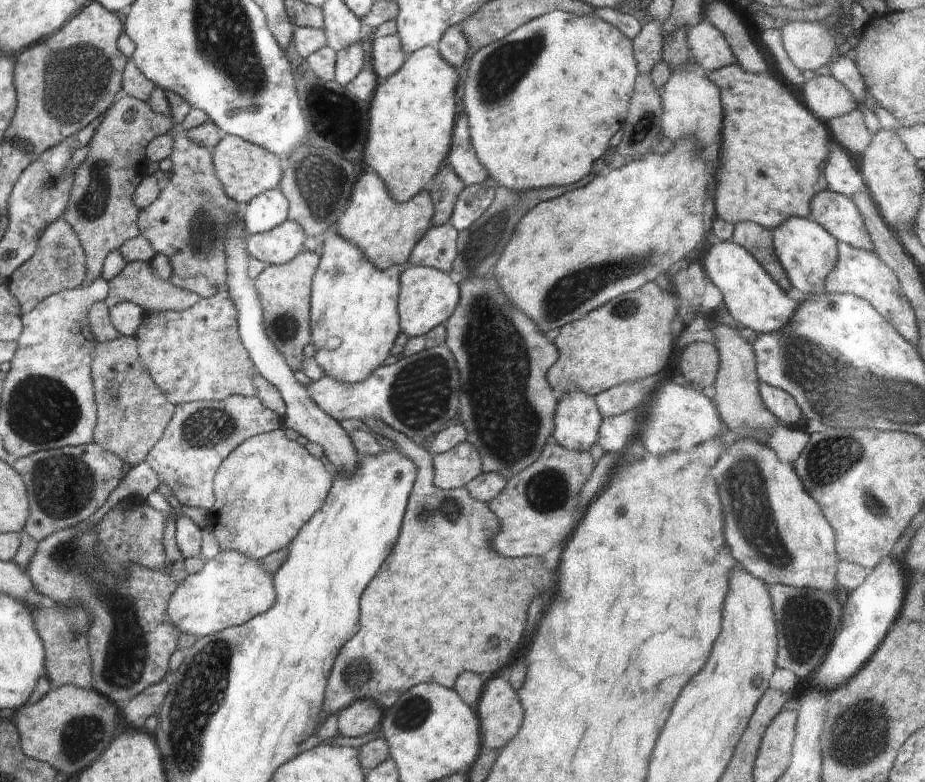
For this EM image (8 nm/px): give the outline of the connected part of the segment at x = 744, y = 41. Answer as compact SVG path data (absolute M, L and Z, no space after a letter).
M712 1L703 6L704 17L723 35L730 45L738 64L749 73L766 73L768 66L756 43L750 40L748 31L740 18L724 2Z

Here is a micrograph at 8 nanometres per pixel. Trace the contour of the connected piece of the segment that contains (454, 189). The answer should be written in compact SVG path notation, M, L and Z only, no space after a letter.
M450 166L438 169L430 188L428 188L434 205L432 226L438 226L449 221L455 202L464 187L464 181Z

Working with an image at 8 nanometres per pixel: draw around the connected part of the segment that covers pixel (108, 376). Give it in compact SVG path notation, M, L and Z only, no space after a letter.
M120 335L107 343L98 342L92 352L91 373L97 404L93 442L119 456L126 464L141 463L161 440L176 406L166 400L150 378L134 336Z

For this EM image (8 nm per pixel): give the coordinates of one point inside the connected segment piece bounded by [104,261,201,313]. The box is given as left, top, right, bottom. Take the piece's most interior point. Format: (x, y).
(136, 283)

